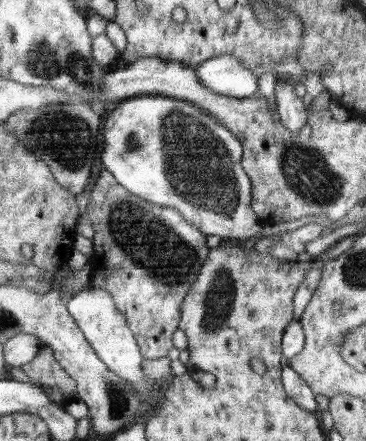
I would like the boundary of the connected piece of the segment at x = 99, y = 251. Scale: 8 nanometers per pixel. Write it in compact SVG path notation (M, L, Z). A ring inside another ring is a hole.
M106 170L100 172L96 178L92 190L90 190L90 202L86 206L84 218L92 224L94 230L94 254L90 258L92 262L92 278L94 282L90 288L104 288L110 292L114 298L116 310L126 318L126 326L140 346L140 352L144 354L146 360L158 360L166 358L170 352L170 336L176 330L178 324L178 312L182 310L182 302L186 294L192 290L192 284L198 278L198 272L208 258L208 248L204 244L204 236L198 228L194 228L176 208L166 208L166 206L156 206L150 204L144 198L134 196L128 192L124 186L120 186L114 176Z

